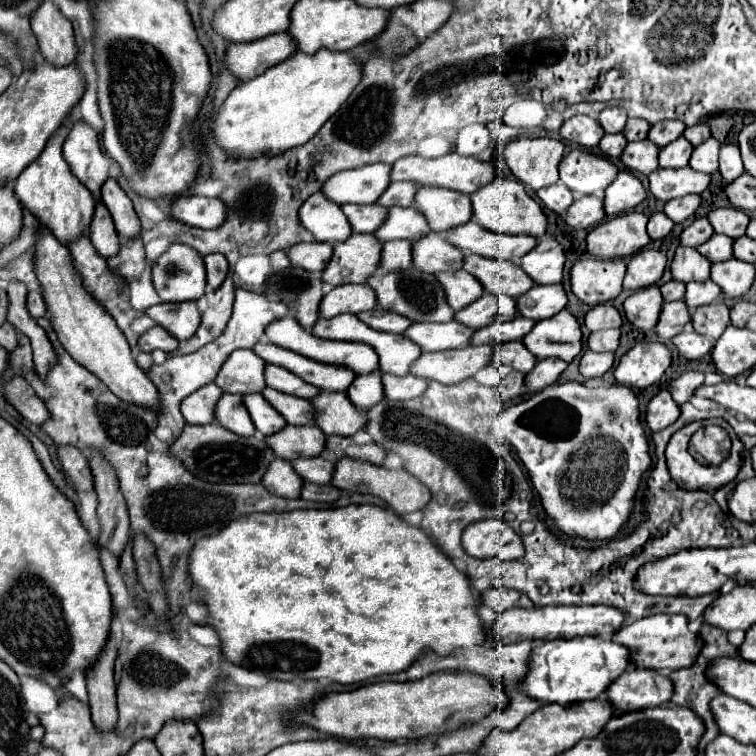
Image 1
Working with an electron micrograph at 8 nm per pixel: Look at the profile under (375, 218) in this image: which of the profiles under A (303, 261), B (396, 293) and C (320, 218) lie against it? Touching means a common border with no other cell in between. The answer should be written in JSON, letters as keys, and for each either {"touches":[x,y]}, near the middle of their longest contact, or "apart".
{"A":"apart","B":"apart","C":{"touches":[346,218]}}

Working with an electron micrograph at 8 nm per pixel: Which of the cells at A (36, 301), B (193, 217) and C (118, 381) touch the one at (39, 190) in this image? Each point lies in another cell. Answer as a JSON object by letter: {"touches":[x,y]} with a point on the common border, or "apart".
{"A":"apart","B":"apart","C":{"touches":[54,236]}}

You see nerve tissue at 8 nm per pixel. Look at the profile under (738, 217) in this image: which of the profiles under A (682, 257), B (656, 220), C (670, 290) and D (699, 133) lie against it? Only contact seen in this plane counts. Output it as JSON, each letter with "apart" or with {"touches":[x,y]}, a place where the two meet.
{"A":"apart","B":"apart","C":"apart","D":"apart"}

